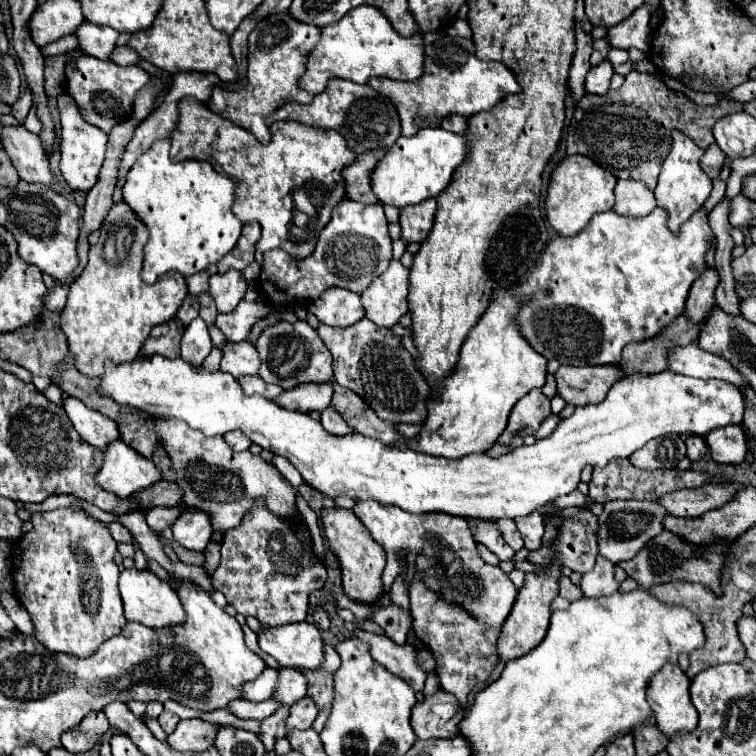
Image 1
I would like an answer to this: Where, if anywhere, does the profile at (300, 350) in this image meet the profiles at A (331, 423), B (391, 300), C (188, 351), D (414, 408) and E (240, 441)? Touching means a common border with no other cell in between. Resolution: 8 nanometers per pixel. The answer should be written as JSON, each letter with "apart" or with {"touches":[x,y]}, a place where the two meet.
{"A":"apart","B":"apart","C":"apart","D":{"touches":[329,351]},"E":"apart"}

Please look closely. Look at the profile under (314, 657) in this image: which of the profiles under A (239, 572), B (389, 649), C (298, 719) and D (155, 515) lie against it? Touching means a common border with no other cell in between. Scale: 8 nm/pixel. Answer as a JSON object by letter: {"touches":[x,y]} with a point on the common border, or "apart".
{"A":{"touches":[283,624]},"B":"apart","C":"apart","D":"apart"}

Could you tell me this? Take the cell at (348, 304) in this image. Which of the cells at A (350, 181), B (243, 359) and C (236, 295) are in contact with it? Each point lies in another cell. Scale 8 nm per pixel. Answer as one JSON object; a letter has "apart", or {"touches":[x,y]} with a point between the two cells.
{"A":"apart","B":"apart","C":"apart"}

